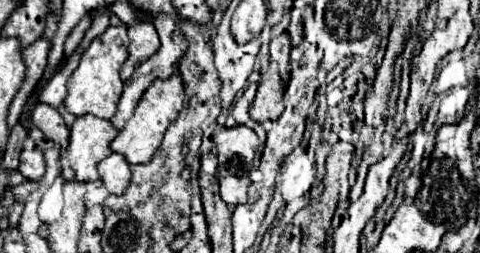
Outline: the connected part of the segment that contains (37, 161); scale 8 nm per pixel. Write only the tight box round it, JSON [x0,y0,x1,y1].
[18,148,44,182]

